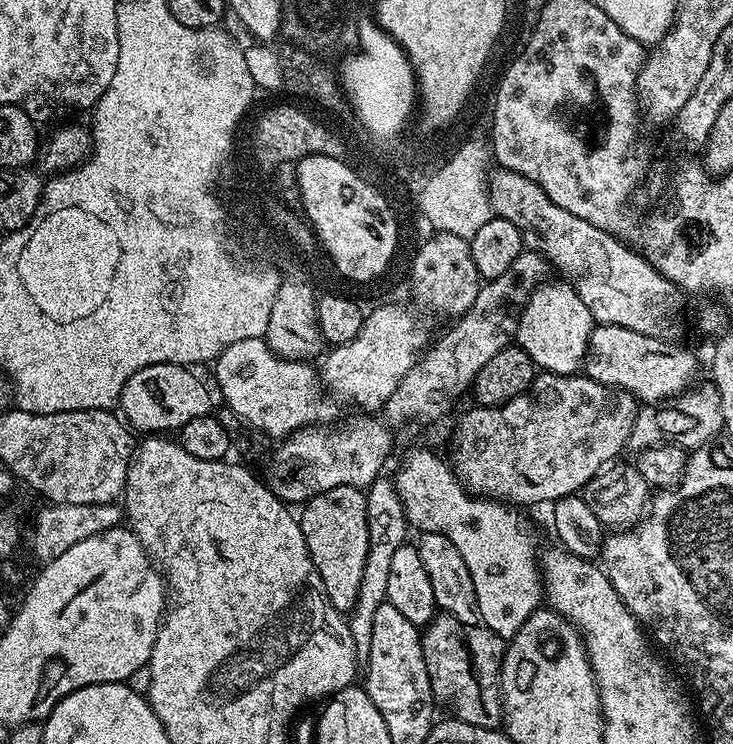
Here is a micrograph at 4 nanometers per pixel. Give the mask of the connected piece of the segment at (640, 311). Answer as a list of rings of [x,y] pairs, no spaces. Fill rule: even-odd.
[[[497,169],[489,177],[489,197],[495,215],[506,218],[518,226],[523,236],[525,247],[540,255],[568,272],[584,272],[576,289],[586,308],[590,310],[596,324],[624,326],[626,329],[635,330],[647,336],[659,335],[670,324],[670,314],[675,310],[681,291],[675,284],[661,275],[659,271],[643,255],[636,250],[633,252],[624,246],[615,233],[602,230],[586,219],[563,210],[550,200],[540,186],[530,181],[524,175],[508,169]]]

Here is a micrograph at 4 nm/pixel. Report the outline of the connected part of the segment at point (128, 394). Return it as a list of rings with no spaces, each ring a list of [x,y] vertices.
[[[155,364],[139,368],[126,382],[118,405],[123,419],[140,434],[172,434],[186,422],[213,411],[208,388],[182,364]]]

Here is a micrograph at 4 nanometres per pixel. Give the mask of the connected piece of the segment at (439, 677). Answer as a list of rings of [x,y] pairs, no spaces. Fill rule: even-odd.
[[[440,614],[423,629],[424,657],[432,683],[432,695],[435,703],[449,708],[451,715],[462,722],[470,722],[470,726],[483,728],[500,728],[504,714],[504,697],[500,695],[500,671],[504,661],[506,647],[505,637],[494,634],[483,624],[467,624],[458,622],[458,618]]]

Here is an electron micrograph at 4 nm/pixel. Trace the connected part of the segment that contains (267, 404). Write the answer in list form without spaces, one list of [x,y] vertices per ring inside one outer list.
[[[246,338],[243,342],[234,342],[234,346],[226,346],[222,354],[214,361],[216,367],[216,384],[228,403],[228,408],[240,420],[245,420],[252,428],[257,428],[265,437],[280,436],[287,438],[300,429],[313,426],[332,426],[340,416],[341,405],[324,386],[321,373],[311,368],[307,360],[288,360],[280,357],[268,345],[264,338]]]

